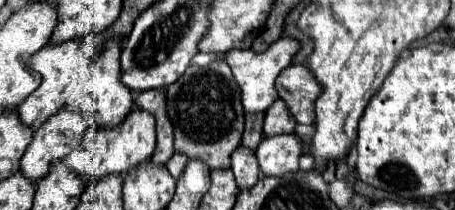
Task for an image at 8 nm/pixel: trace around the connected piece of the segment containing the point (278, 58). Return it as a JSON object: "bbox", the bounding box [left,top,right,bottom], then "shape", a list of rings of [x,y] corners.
{"bbox":[225,39,299,113],"shape":[[[279,39],[275,41],[267,51],[263,53],[253,53],[253,51],[239,51],[239,49],[231,49],[225,53],[225,61],[233,71],[235,83],[241,89],[241,103],[245,113],[265,113],[265,109],[269,109],[273,105],[273,101],[277,99],[277,91],[275,91],[275,79],[277,75],[291,63],[291,57],[297,53],[299,45],[293,39]]]}

